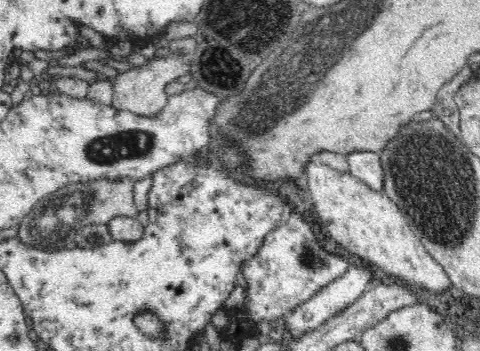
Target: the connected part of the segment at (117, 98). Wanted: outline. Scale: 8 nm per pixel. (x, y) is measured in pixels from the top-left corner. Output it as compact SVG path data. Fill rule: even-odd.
M169 53L164 58L153 57L143 66L135 66L122 73L117 73L112 83L112 106L118 110L127 110L140 116L152 116L165 107L169 95L165 87L176 80L188 79L191 72L189 61L183 56Z

